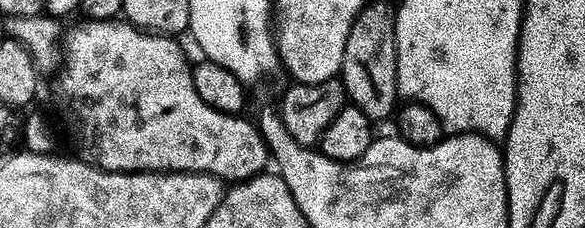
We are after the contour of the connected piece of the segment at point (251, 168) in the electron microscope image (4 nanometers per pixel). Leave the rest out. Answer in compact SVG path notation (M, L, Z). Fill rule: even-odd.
M116 19L114 21L89 21L84 20L83 25L75 25L66 30L65 33L65 56L62 58L62 68L59 70L57 76L54 78L55 83L55 101L59 104L59 109L63 112L63 125L67 128L67 133L71 136L71 141L75 144L78 160L86 161L87 164L95 166L97 169L103 169L106 173L205 173L208 177L217 177L224 183L238 183L240 181L248 181L254 177L266 174L267 161L272 160L271 150L267 148L267 140L259 134L258 124L246 121L246 116L236 115L233 113L222 113L213 107L209 107L209 103L205 103L205 99L201 99L201 95L197 95L197 87L193 83L193 65L192 62L187 62L187 57L183 54L183 49L178 44L180 43L174 37L165 37L157 33L148 33L145 29L138 29L136 25L128 23L123 19Z

